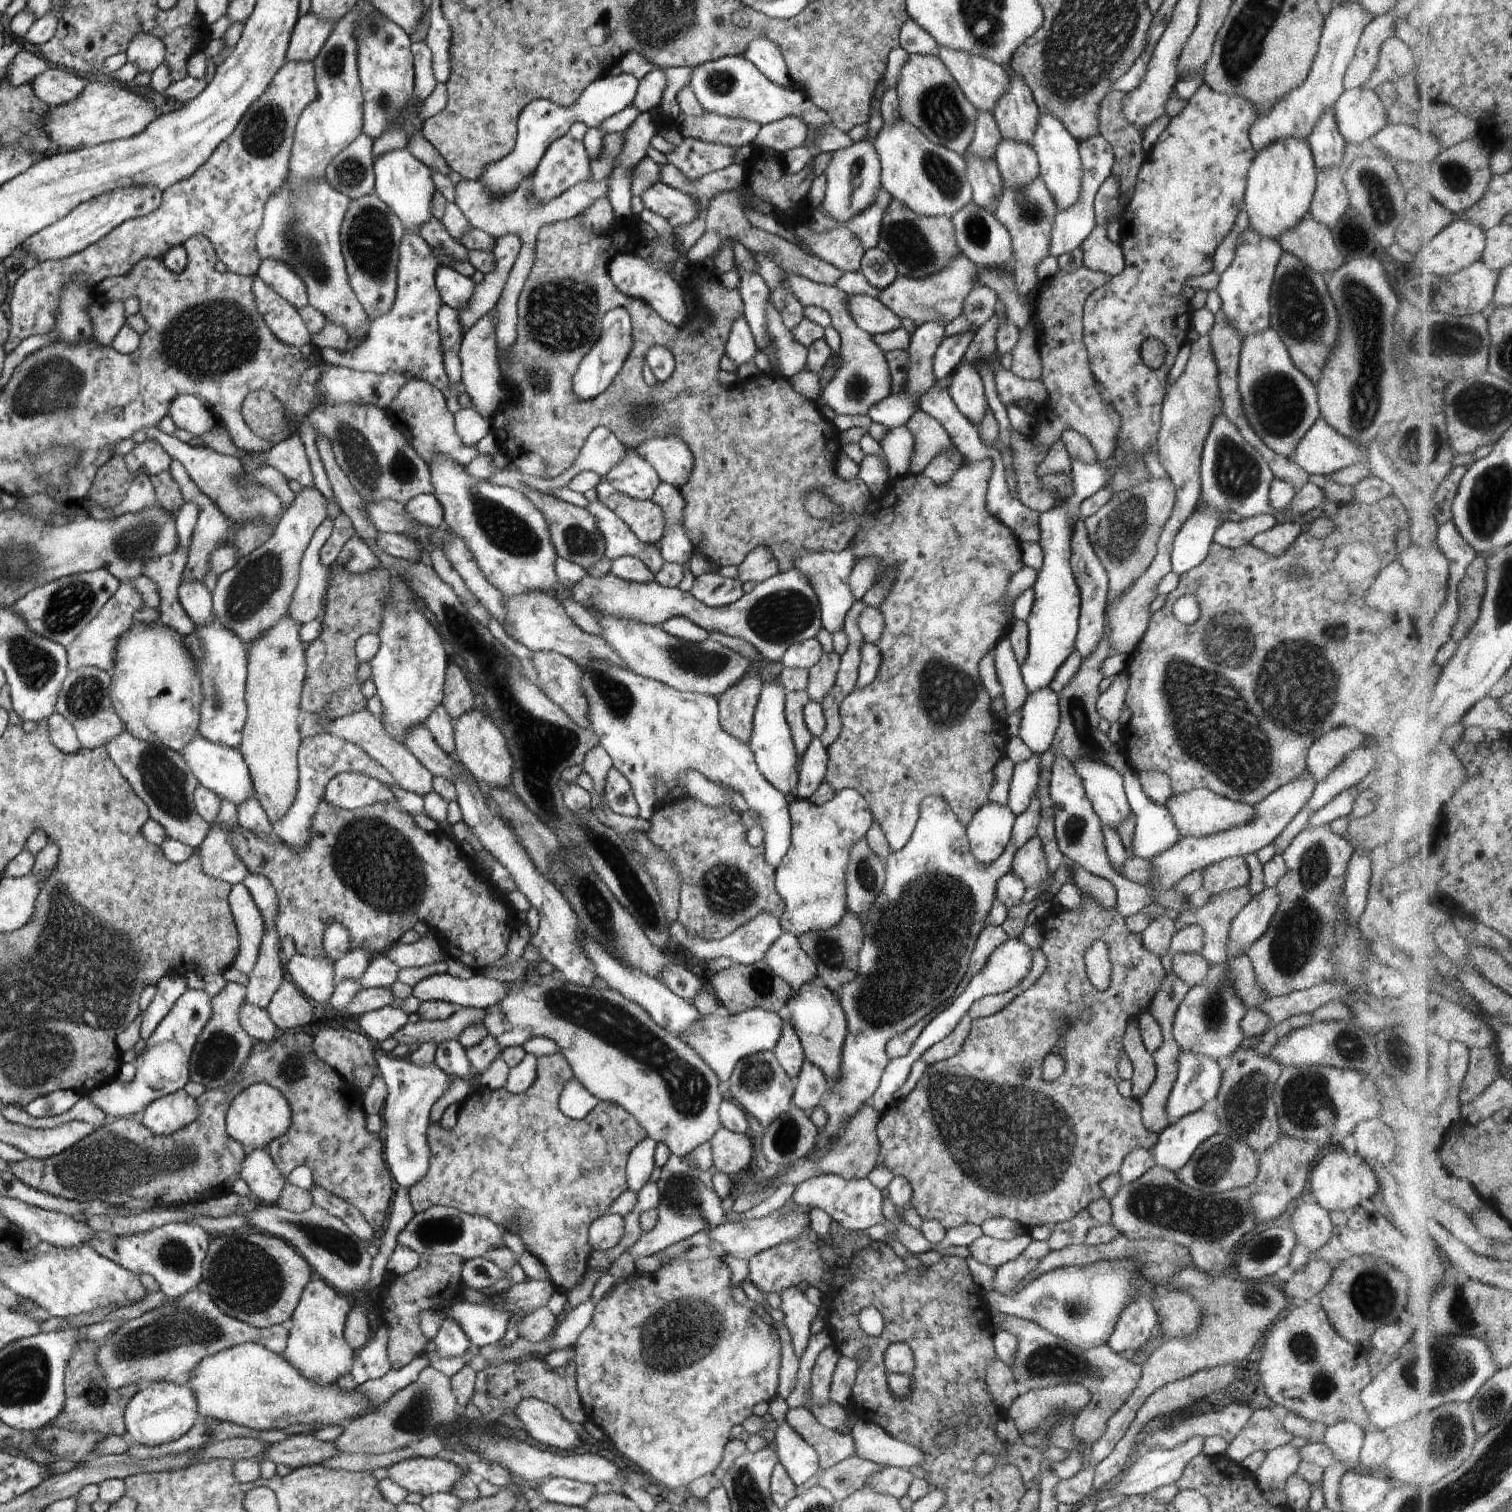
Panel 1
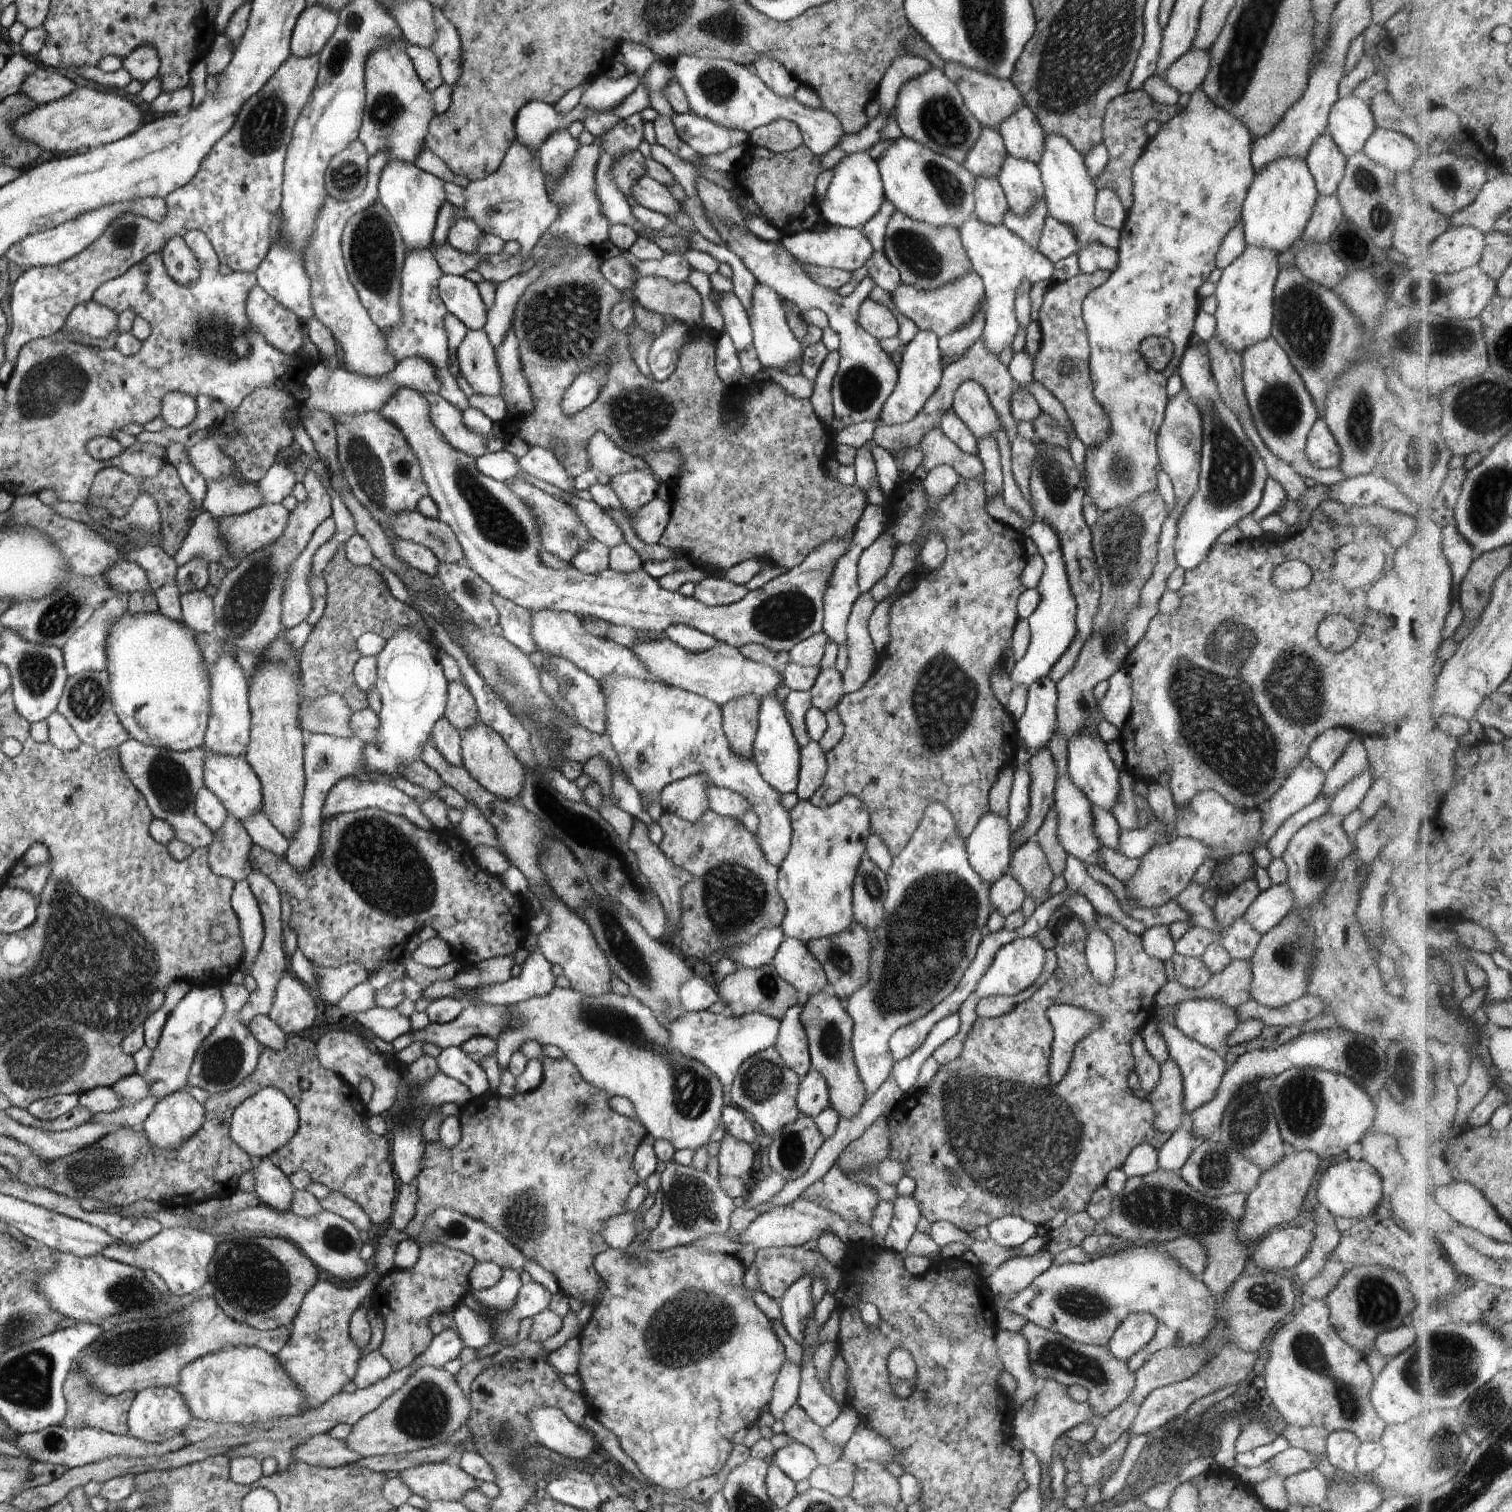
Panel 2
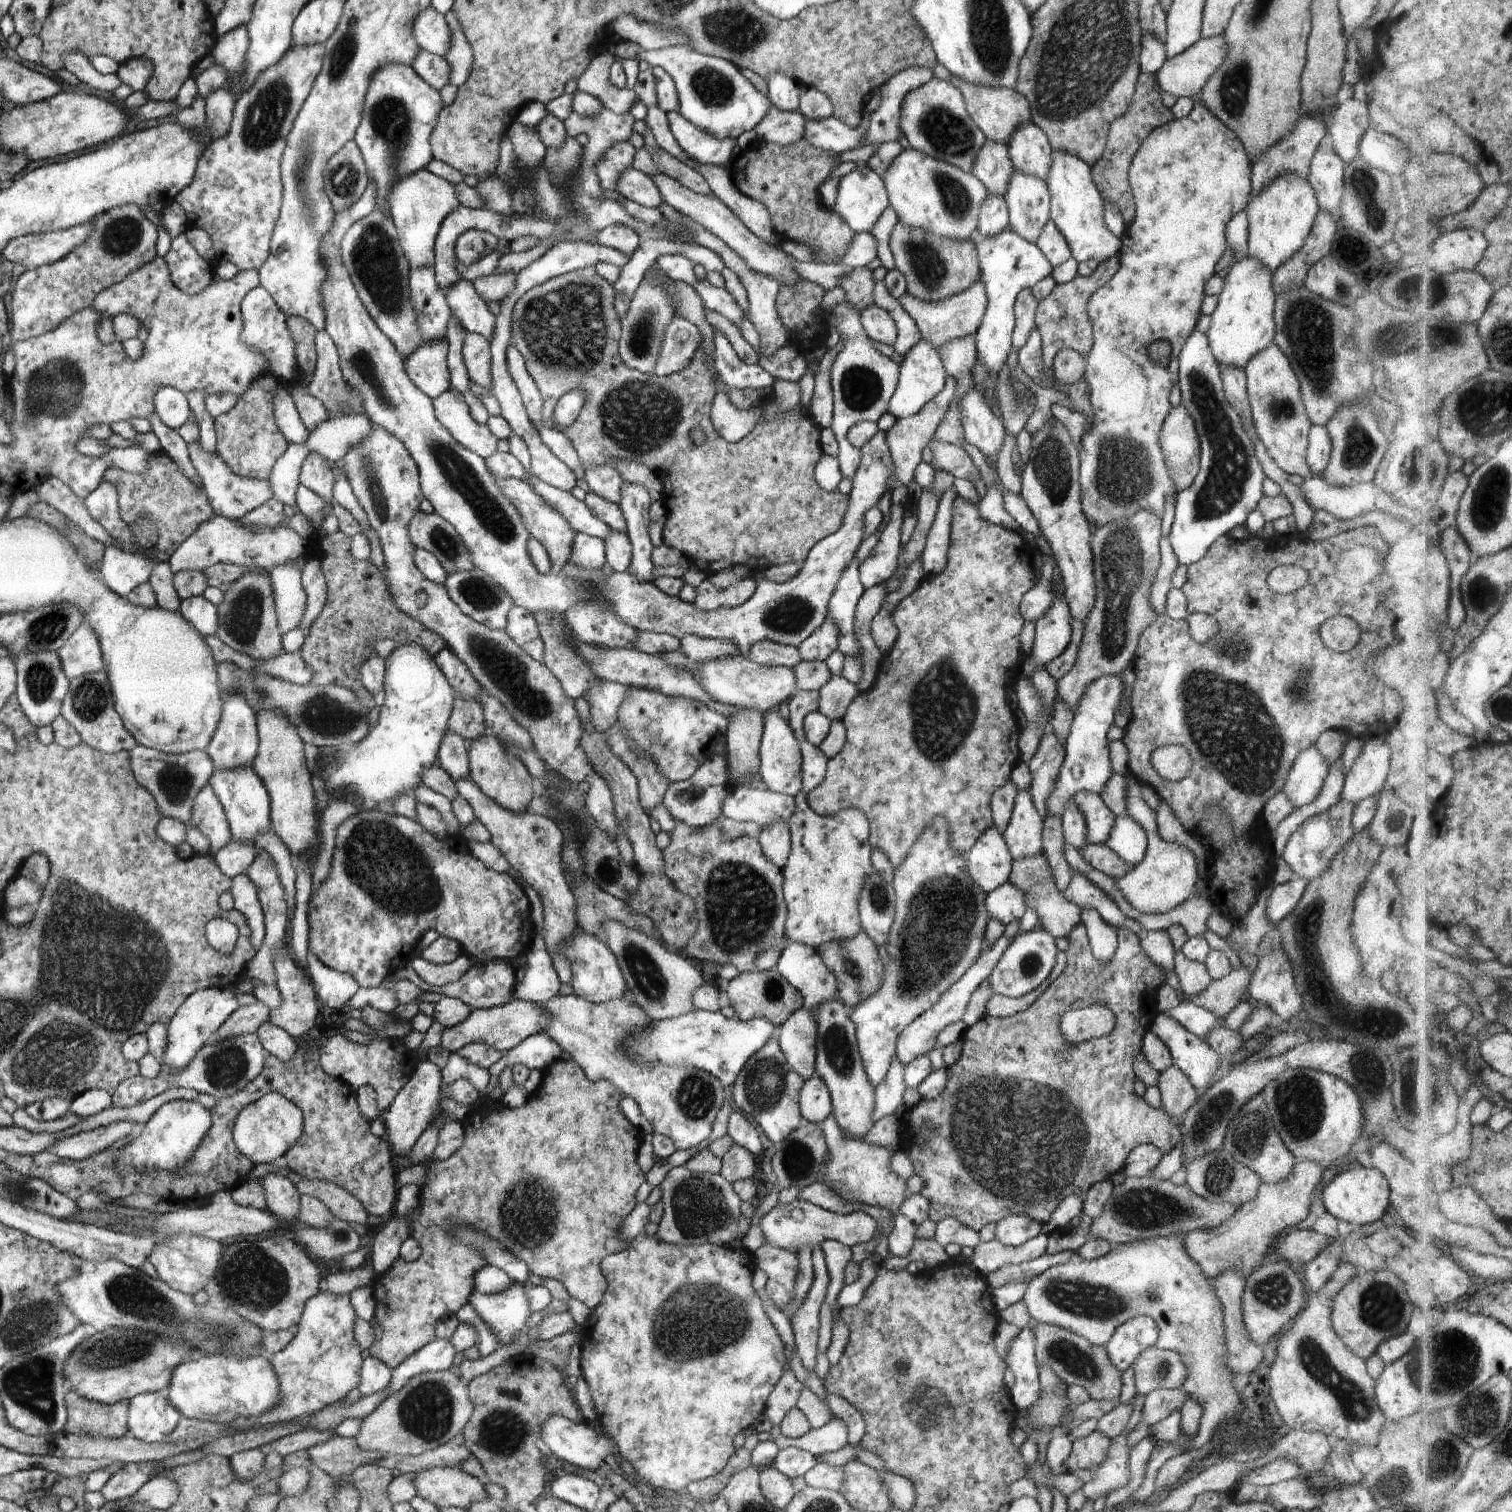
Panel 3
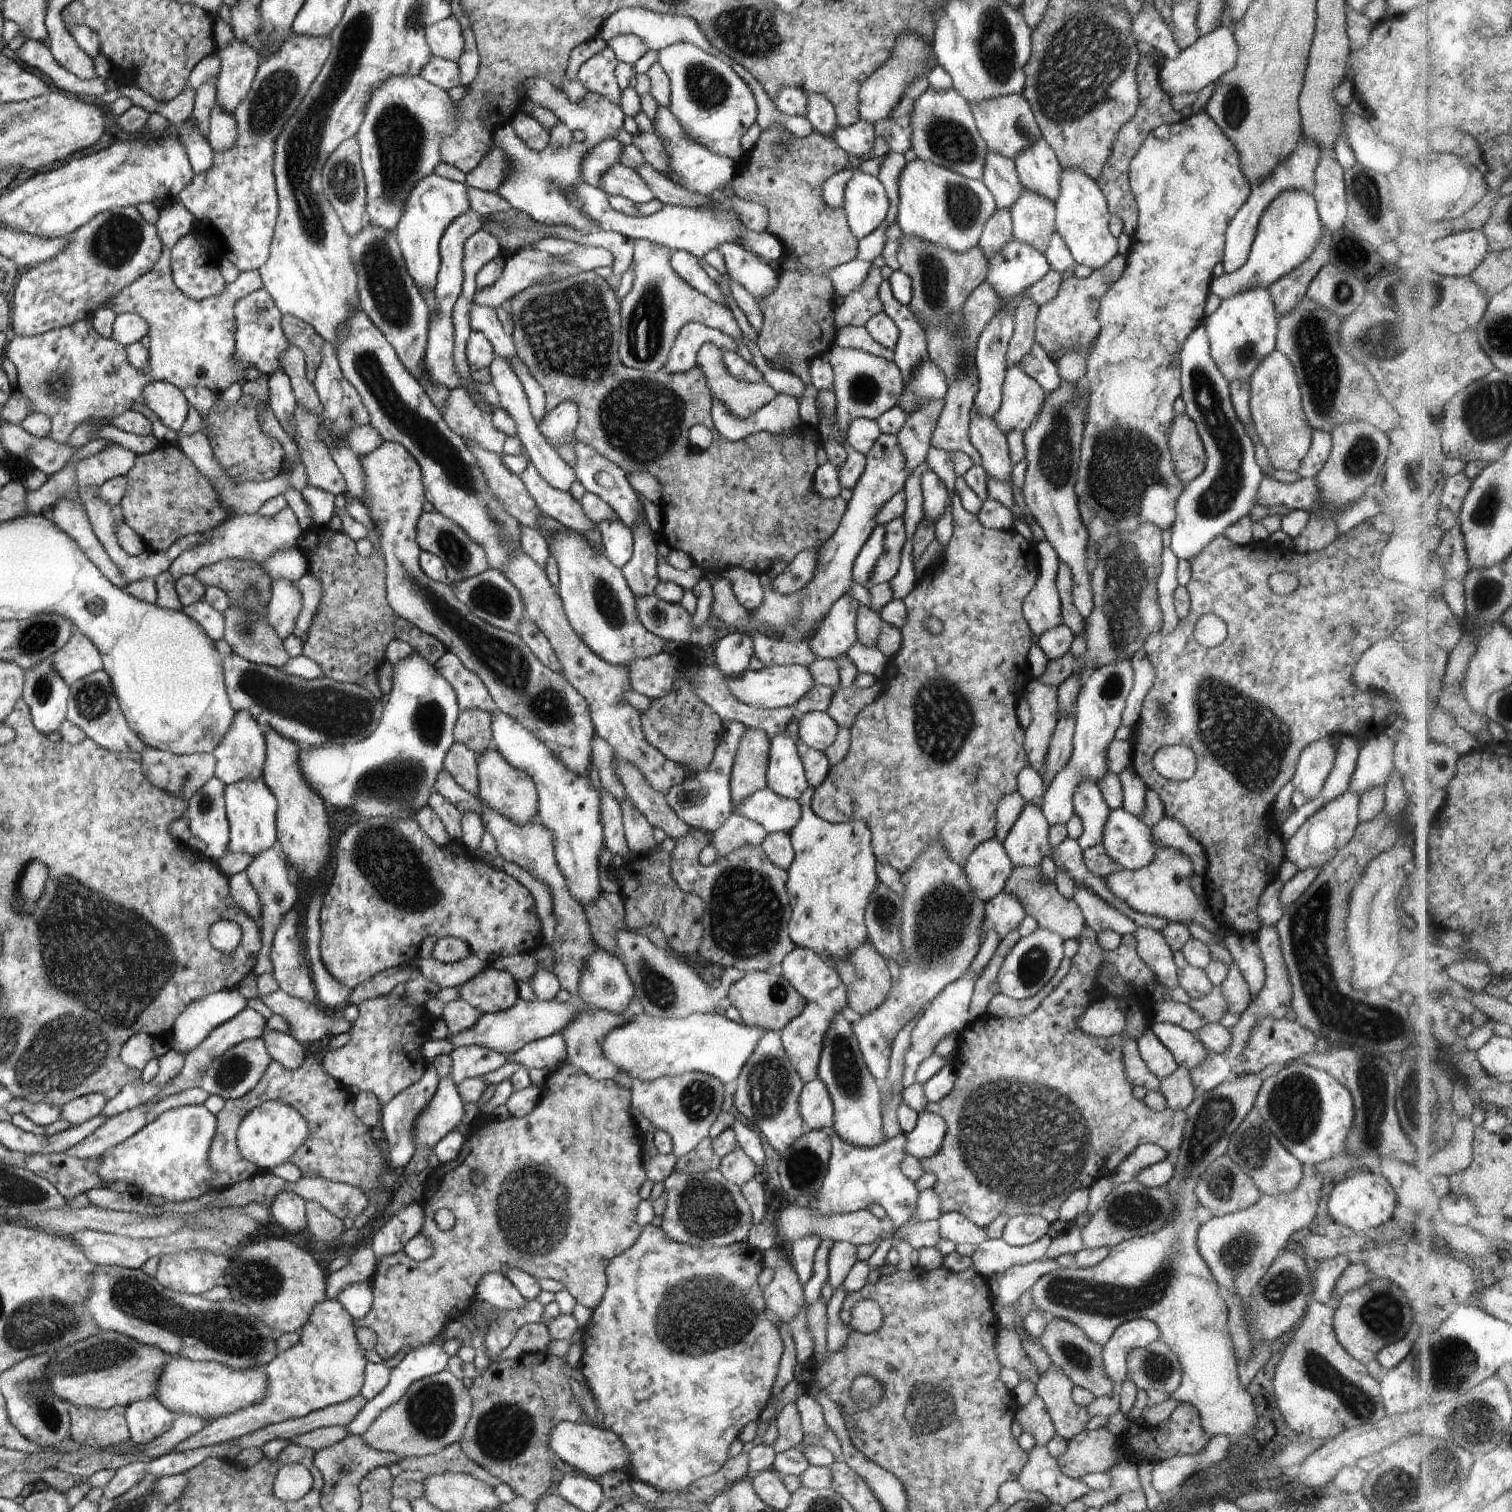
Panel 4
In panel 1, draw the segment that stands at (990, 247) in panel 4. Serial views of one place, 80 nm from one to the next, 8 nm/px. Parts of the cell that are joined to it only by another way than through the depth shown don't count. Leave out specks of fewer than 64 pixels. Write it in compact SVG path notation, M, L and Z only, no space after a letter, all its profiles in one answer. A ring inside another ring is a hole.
M967 152L964 158L967 164L967 179L973 192L973 202L994 214L1003 192L1003 182L995 160L974 159Z

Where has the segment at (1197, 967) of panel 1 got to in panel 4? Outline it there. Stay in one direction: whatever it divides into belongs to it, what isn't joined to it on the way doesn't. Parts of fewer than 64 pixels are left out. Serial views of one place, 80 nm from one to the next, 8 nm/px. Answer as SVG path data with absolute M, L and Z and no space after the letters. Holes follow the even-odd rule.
M1174 951L1173 958L1177 968L1179 985L1191 999L1200 999L1212 992L1213 985L1204 969L1194 968L1181 951Z

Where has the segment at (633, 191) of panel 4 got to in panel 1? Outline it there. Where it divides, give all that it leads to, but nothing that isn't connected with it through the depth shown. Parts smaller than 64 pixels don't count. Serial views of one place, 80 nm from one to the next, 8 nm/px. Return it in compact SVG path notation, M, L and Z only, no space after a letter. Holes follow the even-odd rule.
M662 181L655 182L644 189L644 192L641 192L641 201L646 209L665 218L673 228L688 224L704 215L704 208L700 208L700 204L695 203L690 195L678 192Z

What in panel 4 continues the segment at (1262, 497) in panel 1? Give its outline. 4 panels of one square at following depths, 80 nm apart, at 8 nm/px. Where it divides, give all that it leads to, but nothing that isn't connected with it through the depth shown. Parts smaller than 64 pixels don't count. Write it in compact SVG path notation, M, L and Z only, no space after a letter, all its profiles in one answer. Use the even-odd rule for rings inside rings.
M1194 330L1180 350L1180 396L1174 401L1175 414L1186 414L1196 424L1204 446L1204 472L1185 486L1176 502L1170 549L1179 560L1198 556L1228 526L1249 516L1256 494L1266 477L1256 462L1253 443L1237 418L1230 400L1228 383L1210 355L1206 330Z

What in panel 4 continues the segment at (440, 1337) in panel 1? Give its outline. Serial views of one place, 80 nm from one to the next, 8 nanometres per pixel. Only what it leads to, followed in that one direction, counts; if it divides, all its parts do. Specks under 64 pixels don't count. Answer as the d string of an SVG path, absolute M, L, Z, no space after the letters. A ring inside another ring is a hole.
M435 1344L424 1345L416 1350L408 1352L408 1354L406 1354L406 1356L400 1361L400 1364L391 1370L388 1385L384 1390L382 1390L382 1393L368 1401L358 1416L356 1416L350 1424L346 1424L346 1426L344 1426L344 1428L346 1428L346 1432L348 1432L349 1435L356 1436L364 1434L364 1432L370 1428L370 1424L380 1416L380 1412L382 1412L382 1410L386 1410L388 1406L396 1404L396 1402L404 1396L404 1392L406 1392L406 1390L408 1390L416 1380L421 1380L422 1378L427 1378L428 1376L433 1376L434 1374L447 1371L449 1358L450 1354L448 1354L443 1347Z

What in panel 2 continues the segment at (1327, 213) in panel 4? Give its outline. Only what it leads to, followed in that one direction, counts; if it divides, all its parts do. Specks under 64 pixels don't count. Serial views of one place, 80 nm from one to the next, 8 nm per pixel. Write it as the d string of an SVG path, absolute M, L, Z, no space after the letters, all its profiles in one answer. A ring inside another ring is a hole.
M1328 132L1310 147L1305 158L1319 195L1334 195L1345 171L1345 156Z

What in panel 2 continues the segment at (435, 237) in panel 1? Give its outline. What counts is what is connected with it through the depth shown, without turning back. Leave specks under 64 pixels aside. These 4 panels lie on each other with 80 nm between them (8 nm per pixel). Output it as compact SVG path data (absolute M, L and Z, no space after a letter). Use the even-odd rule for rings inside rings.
M448 241L442 246L434 246L434 242L432 242L429 249L432 251L440 270L445 275L452 275L455 278L467 278L472 272L478 270L479 264L484 261L483 258L488 260L490 256L477 252L476 254L462 254Z

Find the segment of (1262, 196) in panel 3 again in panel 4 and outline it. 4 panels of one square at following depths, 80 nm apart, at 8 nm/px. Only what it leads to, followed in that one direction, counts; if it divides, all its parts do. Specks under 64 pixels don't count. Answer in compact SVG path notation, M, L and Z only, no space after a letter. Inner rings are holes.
M1304 190L1282 192L1262 212L1248 262L1227 276L1213 277L1208 292L1221 300L1226 300L1248 288L1256 286L1268 288L1280 276L1289 275L1294 268L1302 266L1302 262L1306 262L1306 258L1310 258L1310 254L1316 250L1320 238L1322 238L1322 224L1313 194L1308 194Z

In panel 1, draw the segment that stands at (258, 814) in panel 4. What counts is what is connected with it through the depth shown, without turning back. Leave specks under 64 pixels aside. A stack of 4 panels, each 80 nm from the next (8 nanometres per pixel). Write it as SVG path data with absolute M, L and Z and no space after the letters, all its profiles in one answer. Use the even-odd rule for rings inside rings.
M197 733L194 740L183 748L180 753L186 761L187 767L199 780L199 784L210 789L221 799L228 799L238 808L245 800L253 796L254 785L246 762L241 752L222 745L214 744Z

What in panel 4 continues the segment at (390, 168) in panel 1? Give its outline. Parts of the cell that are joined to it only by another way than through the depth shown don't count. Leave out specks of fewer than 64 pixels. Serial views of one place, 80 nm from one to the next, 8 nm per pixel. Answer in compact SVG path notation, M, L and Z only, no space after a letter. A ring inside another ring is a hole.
M433 173L418 180L414 188L410 190L402 208L402 218L398 218L395 232L406 269L419 290L435 292L436 276L440 269L440 240L448 226L454 222L454 218L458 218L460 214L468 210L471 208L466 183L453 182Z

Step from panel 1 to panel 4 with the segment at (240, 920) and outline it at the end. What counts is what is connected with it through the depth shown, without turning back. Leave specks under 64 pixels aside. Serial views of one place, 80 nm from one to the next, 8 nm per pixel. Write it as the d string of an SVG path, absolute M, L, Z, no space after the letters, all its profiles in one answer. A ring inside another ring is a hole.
M245 872L229 878L229 896L234 899L234 903L238 908L242 908L248 914L248 917L254 920L258 932L262 934L263 921L258 894Z

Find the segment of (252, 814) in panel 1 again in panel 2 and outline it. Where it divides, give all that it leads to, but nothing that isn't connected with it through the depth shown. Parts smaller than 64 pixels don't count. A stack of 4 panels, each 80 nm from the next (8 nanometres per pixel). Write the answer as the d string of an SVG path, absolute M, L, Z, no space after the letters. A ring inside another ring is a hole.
M260 811L242 823L254 845L272 852L284 859L289 847L289 840L276 830L268 817Z

